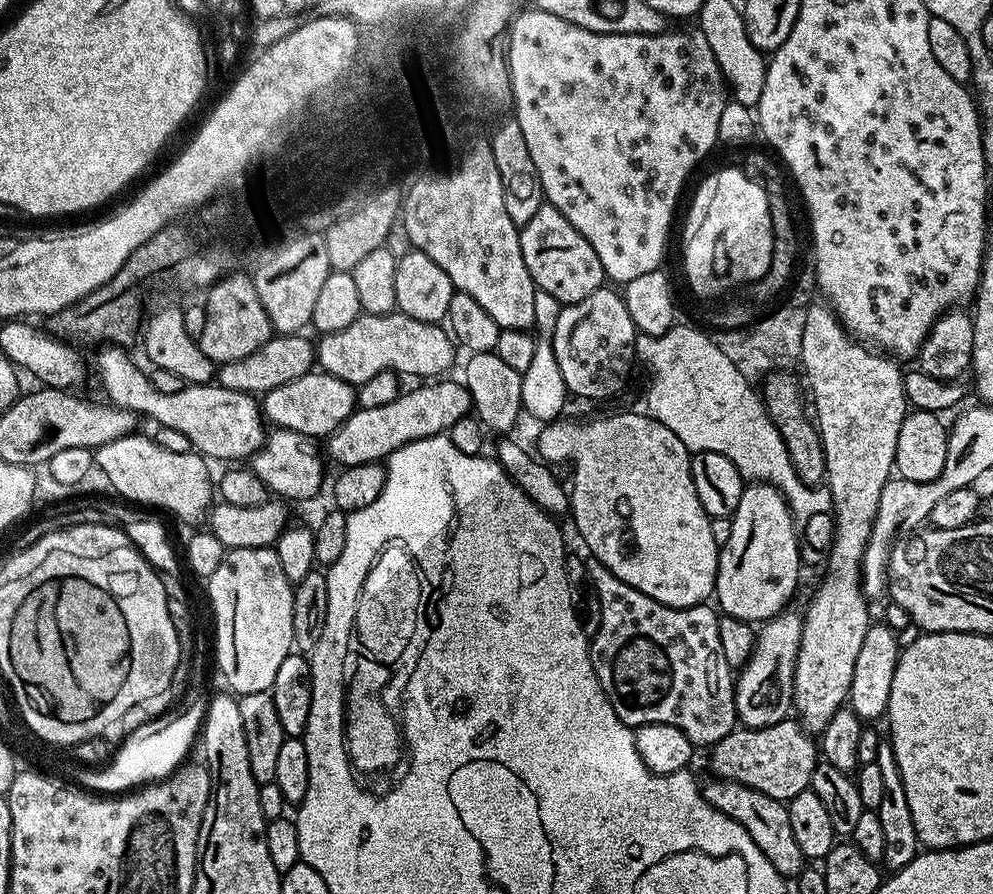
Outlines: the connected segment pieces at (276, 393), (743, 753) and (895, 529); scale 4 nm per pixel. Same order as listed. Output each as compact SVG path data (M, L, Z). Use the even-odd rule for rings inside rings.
M313 370L306 373L302 378L294 378L294 382L286 382L286 386L278 386L278 390L270 390L263 393L262 408L266 413L266 420L269 425L285 428L286 430L298 430L298 434L327 438L350 414L357 409L357 389L353 385L342 382L342 378L334 378L326 371Z
M787 718L765 728L738 726L711 745L712 768L721 780L733 780L785 802L809 791L818 763L818 744L799 719Z
M894 476L882 488L878 511L872 520L870 542L867 543L861 564L861 583L864 595L870 600L883 597L887 593L889 558L901 534L917 531L931 517L936 503L949 493L949 487L939 484L936 479L931 479L930 482L915 482Z

